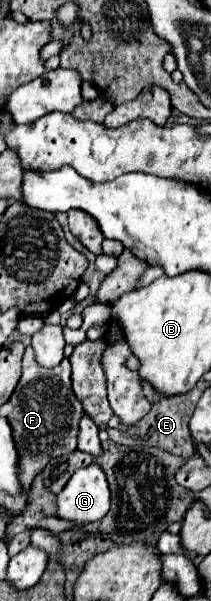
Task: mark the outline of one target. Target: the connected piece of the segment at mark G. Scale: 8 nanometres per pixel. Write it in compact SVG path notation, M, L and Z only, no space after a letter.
M90 464L72 474L66 488L56 498L56 516L76 526L96 522L110 510L110 490L104 470Z

